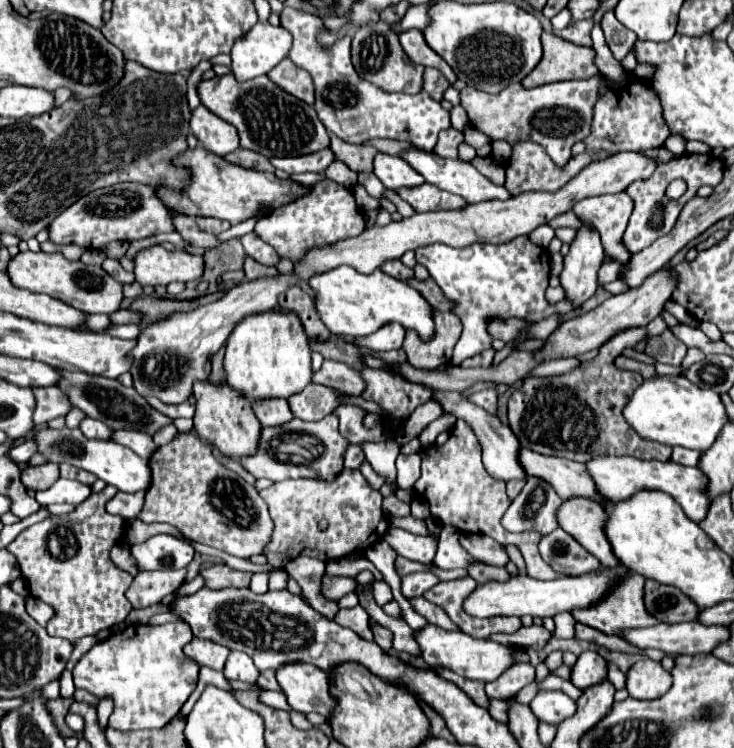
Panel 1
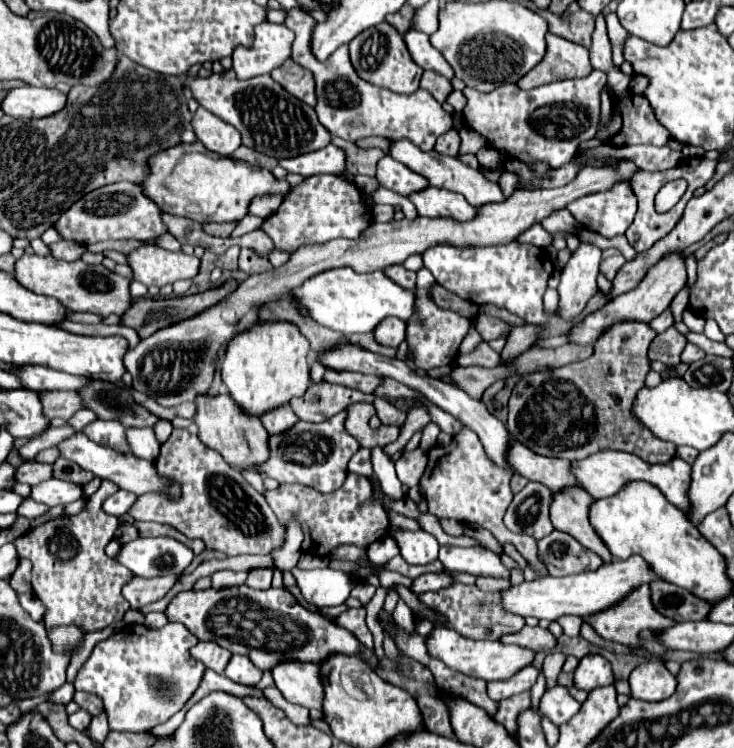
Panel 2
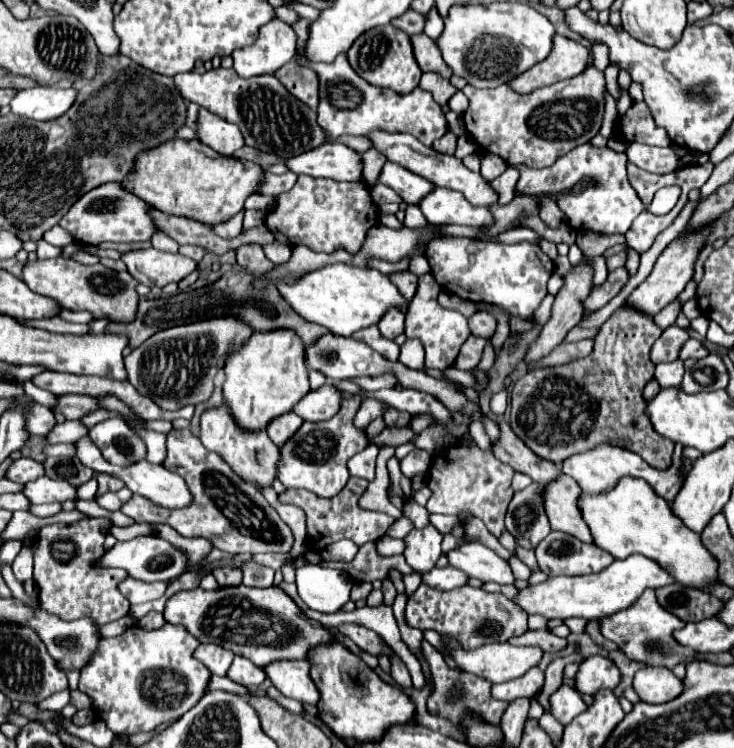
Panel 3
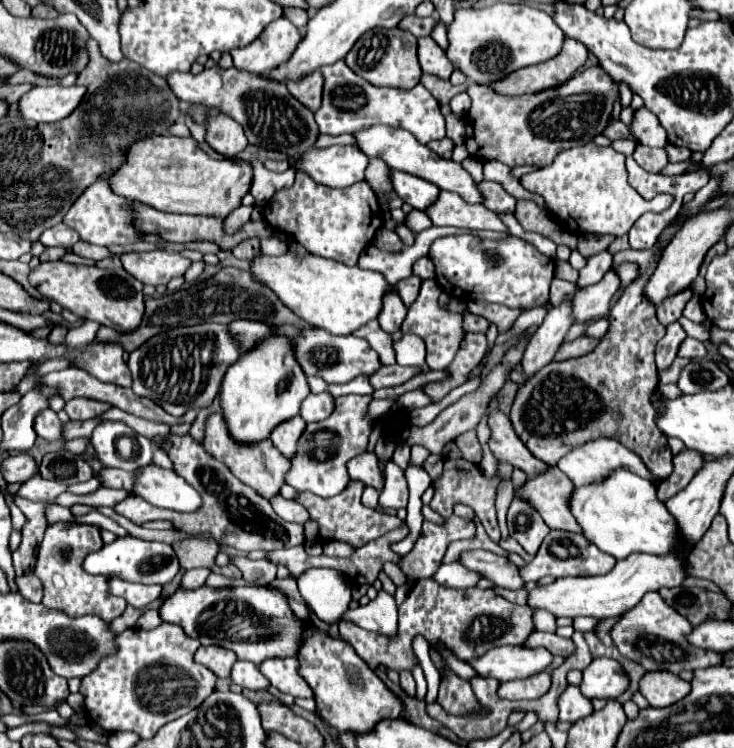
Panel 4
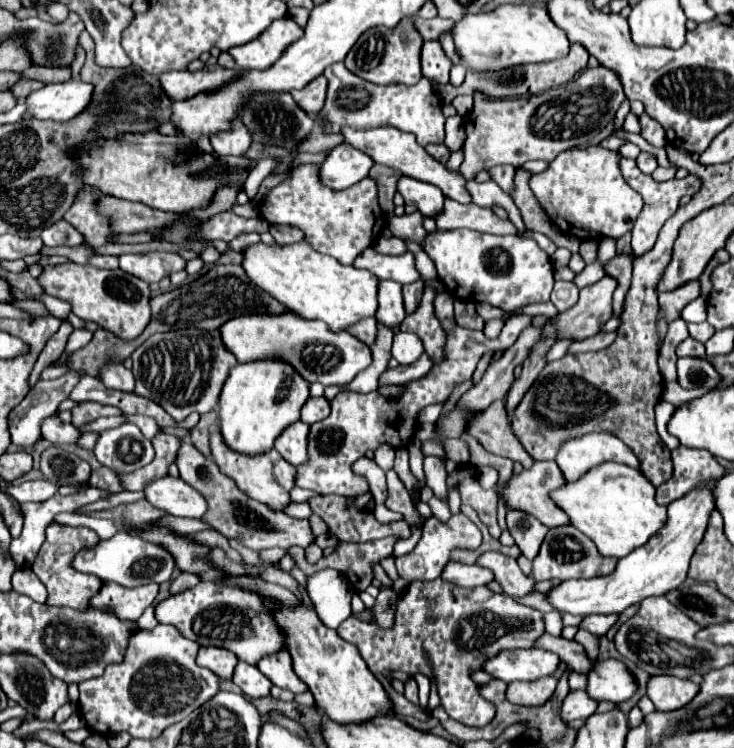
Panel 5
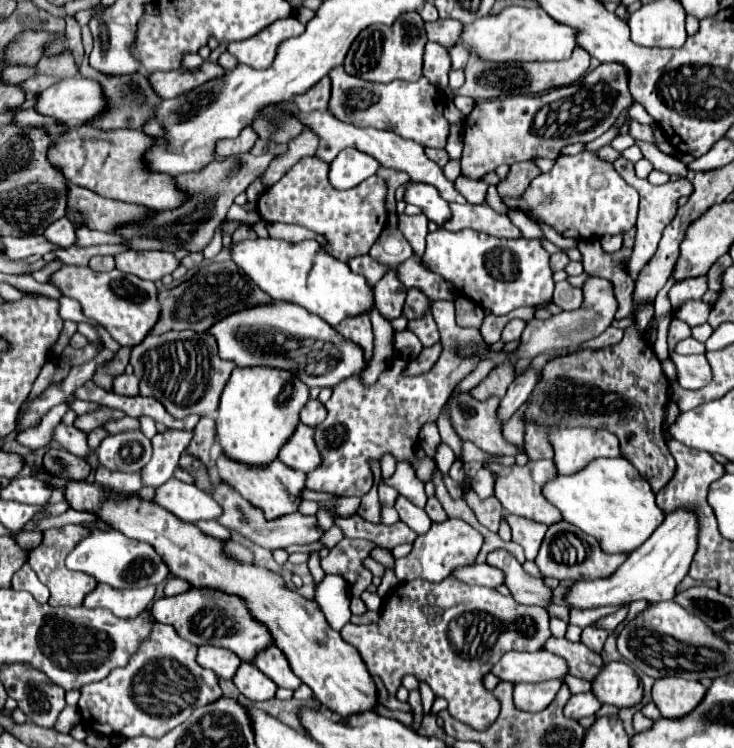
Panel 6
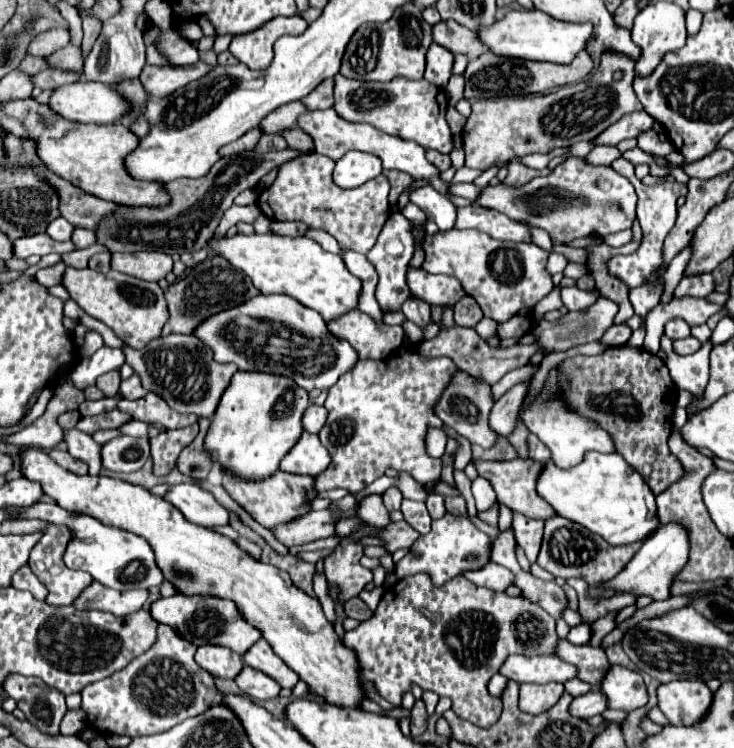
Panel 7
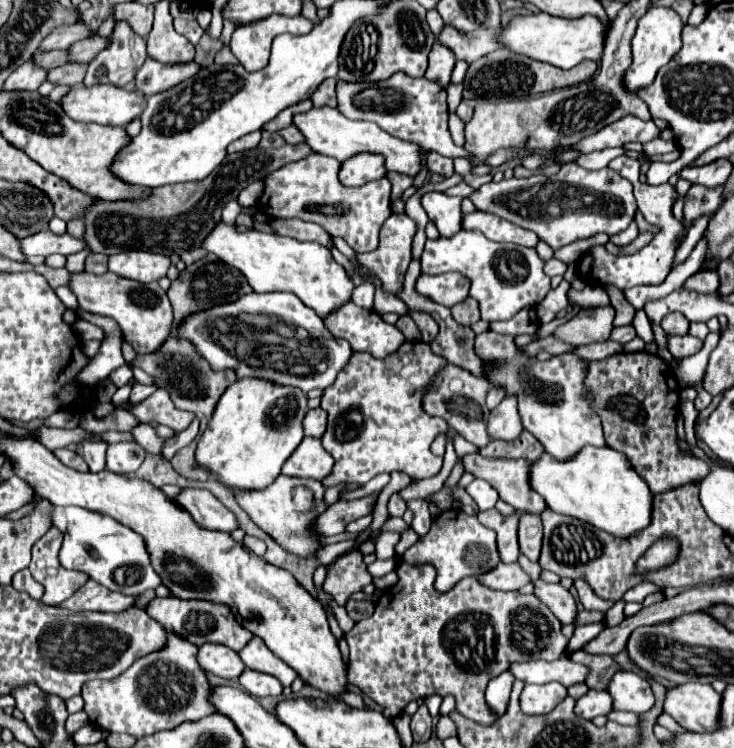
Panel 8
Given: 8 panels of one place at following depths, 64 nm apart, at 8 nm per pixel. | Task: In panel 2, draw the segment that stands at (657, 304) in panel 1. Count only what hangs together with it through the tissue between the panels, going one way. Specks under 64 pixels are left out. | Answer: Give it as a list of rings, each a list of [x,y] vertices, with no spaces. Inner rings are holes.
[[[680,252],[666,254],[662,260],[656,262],[656,266],[652,266],[646,272],[646,276],[640,280],[640,284],[634,290],[616,296],[604,308],[600,308],[598,312],[590,314],[584,322],[574,324],[572,330],[570,330],[570,340],[574,344],[594,344],[596,338],[608,326],[612,326],[612,322],[620,322],[624,318],[632,318],[632,320],[638,320],[638,322],[650,322],[650,320],[654,320],[658,314],[662,314],[670,306],[670,302],[674,300],[674,296],[686,286],[686,278],[688,276],[686,276],[686,262],[684,260],[686,258]]]

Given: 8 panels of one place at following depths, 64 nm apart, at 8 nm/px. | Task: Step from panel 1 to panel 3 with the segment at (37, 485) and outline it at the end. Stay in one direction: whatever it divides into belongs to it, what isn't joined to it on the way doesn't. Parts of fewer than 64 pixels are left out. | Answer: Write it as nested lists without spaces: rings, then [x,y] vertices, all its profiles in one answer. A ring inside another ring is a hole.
[[[18,458],[6,470],[6,478],[18,484],[26,484],[40,476],[44,476],[44,466],[32,458]]]

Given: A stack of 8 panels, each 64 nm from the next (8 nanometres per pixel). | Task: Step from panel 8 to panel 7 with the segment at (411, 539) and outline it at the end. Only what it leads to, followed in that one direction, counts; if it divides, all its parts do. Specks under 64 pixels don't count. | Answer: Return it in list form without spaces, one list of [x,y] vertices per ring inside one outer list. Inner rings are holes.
[[[390,522],[386,530],[380,534],[380,538],[386,540],[386,548],[390,552],[396,552],[400,548],[410,548],[420,534],[408,524],[408,522]]]

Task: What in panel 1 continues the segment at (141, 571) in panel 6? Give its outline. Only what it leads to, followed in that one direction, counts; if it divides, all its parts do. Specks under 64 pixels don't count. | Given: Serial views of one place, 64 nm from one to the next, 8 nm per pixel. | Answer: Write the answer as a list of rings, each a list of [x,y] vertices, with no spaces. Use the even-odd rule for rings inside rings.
[[[158,534],[142,544],[130,546],[130,556],[136,562],[136,568],[142,572],[186,568],[194,556],[194,548],[170,534]]]

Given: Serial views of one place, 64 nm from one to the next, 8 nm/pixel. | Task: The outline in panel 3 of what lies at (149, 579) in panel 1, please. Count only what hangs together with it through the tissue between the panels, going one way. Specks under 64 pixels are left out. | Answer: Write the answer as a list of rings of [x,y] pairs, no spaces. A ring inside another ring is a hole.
[[[126,578],[118,584],[118,590],[122,592],[122,596],[130,602],[130,604],[142,604],[142,602],[150,602],[156,600],[164,594],[166,590],[166,582],[154,582],[154,584],[146,584],[146,582],[136,582],[134,578]]]

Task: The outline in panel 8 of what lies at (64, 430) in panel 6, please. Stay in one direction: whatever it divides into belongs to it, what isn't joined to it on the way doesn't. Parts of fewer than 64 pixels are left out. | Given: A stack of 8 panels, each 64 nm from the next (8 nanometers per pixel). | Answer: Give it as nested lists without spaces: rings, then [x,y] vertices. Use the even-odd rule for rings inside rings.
[[[82,442],[78,444],[78,454],[88,462],[90,470],[104,470],[106,468],[106,460],[104,460],[104,452],[106,452],[108,444],[104,442]]]

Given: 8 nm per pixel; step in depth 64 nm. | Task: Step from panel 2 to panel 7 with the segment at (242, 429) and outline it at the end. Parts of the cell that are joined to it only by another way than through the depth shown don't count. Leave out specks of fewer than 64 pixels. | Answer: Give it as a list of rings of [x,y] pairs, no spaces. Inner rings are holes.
[[[278,470],[268,482],[236,482],[234,478],[228,478],[228,474],[224,474],[224,488],[234,502],[238,502],[260,526],[268,530],[272,530],[278,524],[292,522],[302,514],[310,512],[310,502],[316,498],[312,476],[284,474],[282,470]]]

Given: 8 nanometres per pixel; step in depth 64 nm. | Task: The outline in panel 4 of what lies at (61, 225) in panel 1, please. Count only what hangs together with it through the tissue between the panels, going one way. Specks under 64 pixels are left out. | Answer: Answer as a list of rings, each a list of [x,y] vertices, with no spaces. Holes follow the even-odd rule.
[[[98,180],[98,182],[90,184],[82,192],[82,196],[72,204],[68,214],[64,216],[64,222],[70,228],[74,228],[84,242],[90,242],[96,246],[138,242],[142,234],[136,234],[136,230],[132,230],[132,226],[128,226],[128,214],[124,214],[124,210],[120,210],[120,202],[124,202],[124,198],[120,198],[118,194],[112,194],[112,190],[108,190],[108,186],[104,186],[104,182]]]

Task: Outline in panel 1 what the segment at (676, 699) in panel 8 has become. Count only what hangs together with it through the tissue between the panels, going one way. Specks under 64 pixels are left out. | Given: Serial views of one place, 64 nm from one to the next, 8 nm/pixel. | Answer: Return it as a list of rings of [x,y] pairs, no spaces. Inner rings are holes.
[[[650,658],[636,662],[626,678],[626,690],[636,700],[654,700],[672,688],[672,674]]]

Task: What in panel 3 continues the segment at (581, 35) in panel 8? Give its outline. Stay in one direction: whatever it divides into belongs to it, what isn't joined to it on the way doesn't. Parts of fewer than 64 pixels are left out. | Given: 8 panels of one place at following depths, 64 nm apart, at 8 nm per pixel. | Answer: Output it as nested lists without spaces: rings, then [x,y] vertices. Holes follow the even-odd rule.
[[[492,2],[492,4],[484,4],[484,6],[472,6],[472,4],[454,6],[450,10],[448,18],[444,18],[444,24],[446,24],[446,28],[444,28],[442,36],[436,40],[436,44],[442,50],[444,62],[454,70],[454,74],[466,78],[468,84],[472,84],[476,88],[496,88],[500,84],[510,82],[518,74],[526,72],[536,62],[542,62],[550,54],[552,40],[556,36],[552,22],[544,14],[540,14],[538,10],[534,10],[532,6],[522,4],[522,2]]]

